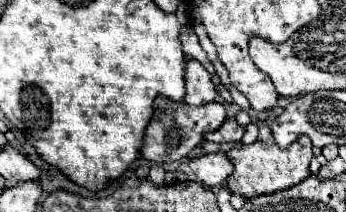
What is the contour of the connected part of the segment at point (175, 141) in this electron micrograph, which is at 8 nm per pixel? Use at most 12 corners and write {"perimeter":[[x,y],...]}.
{"perimeter":[[220,103],[164,105],[150,121],[142,157],[180,161],[226,119]]}

